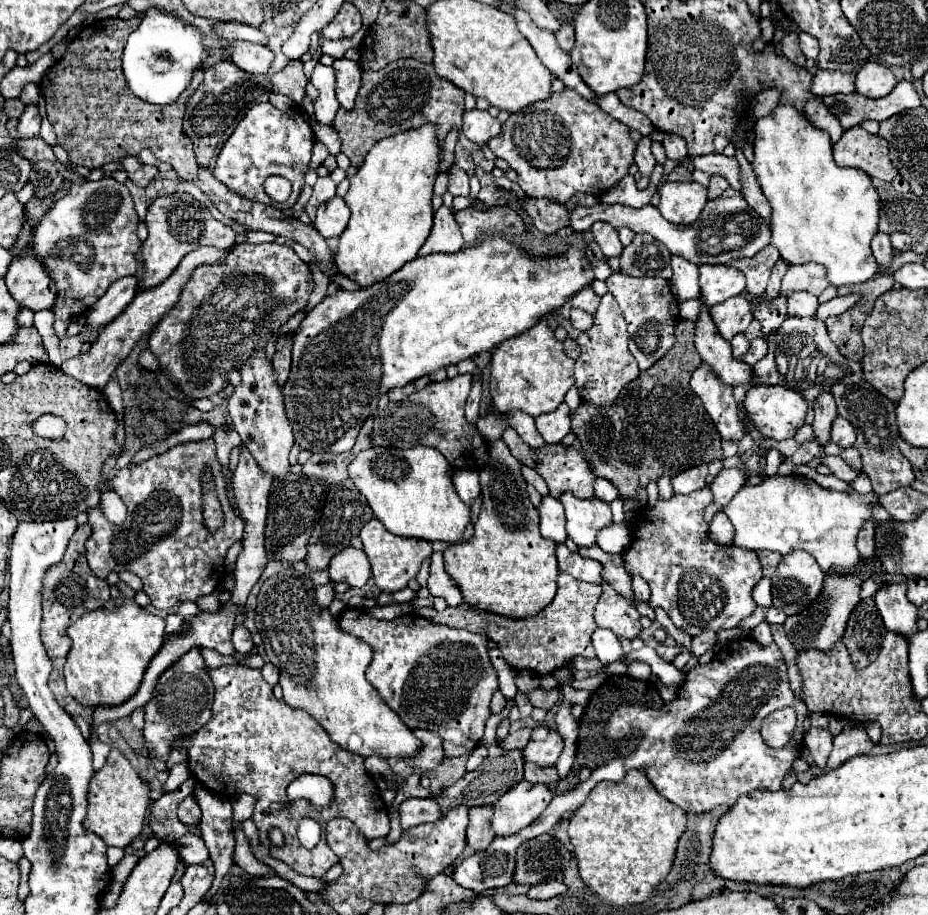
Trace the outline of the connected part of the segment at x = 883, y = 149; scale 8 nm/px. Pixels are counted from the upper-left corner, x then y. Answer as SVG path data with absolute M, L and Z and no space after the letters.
M860 125L844 131L840 141L834 145L834 161L840 167L858 167L870 177L892 181L898 169L888 157L888 143L864 131Z

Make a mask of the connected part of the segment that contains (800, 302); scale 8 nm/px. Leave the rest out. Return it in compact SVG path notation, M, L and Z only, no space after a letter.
M794 293L788 297L788 315L792 317L812 317L818 309L818 297L810 295L810 293Z

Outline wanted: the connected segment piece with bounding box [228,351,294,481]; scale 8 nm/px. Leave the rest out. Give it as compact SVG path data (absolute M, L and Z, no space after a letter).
M264 351L254 353L248 359L248 363L240 369L240 375L242 375L242 383L234 389L228 401L228 411L234 421L234 427L240 433L242 443L250 449L252 457L258 461L260 469L266 475L272 475L274 479L284 481L284 477L290 471L288 453L294 445L294 433L284 413L282 389L276 383L276 375L272 371L272 365L266 361Z

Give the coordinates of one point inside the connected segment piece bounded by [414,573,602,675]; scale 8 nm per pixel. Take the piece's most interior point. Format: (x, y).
(548, 640)

